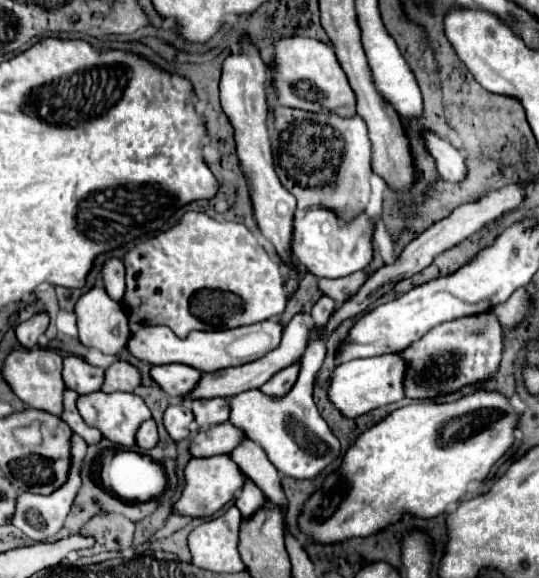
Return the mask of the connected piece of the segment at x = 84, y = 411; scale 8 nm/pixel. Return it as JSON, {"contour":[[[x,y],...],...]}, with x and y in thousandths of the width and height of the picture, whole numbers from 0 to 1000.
{"contour":[[[191,676],[165,680],[143,690],[143,708],[161,735],[180,739],[191,749],[191,756],[199,756],[202,763],[224,773],[250,773],[250,753],[254,753],[258,735],[280,725],[276,704],[250,680],[191,680]]]}

